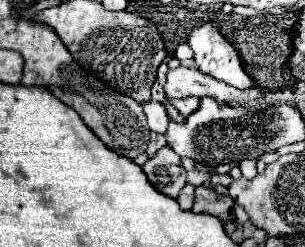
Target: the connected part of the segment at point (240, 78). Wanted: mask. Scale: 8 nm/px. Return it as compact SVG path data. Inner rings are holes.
M207 21L199 29L191 31L189 45L194 52L197 69L237 89L255 87L253 79L245 73L235 47L221 35L215 21Z

